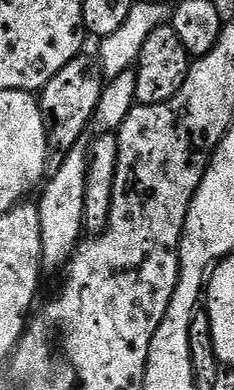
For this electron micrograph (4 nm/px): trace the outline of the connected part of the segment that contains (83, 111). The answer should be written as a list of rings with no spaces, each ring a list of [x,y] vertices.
[[[87,55],[73,58],[65,67],[61,67],[61,71],[57,71],[57,75],[53,75],[53,79],[49,79],[49,83],[41,90],[38,102],[47,132],[47,148],[52,154],[65,154],[84,140],[83,132],[87,125],[89,129],[92,124],[104,84],[105,77],[100,66],[96,62],[94,65]]]

